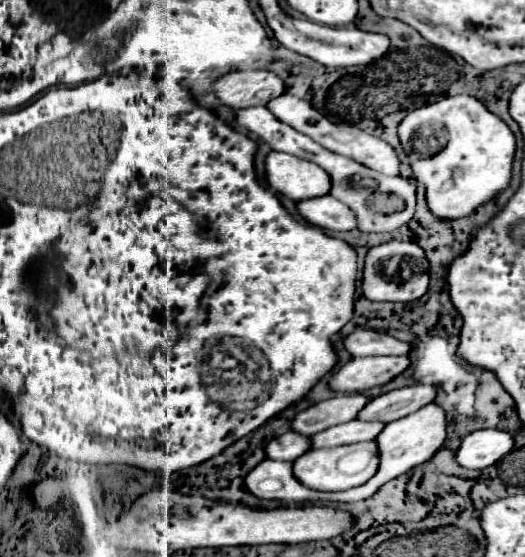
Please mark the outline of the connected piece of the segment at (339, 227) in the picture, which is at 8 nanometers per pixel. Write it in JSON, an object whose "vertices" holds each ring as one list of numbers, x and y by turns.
{"vertices":[[331,195,301,201,297,203,297,207,303,219,313,223,315,227,323,227,329,231,351,231,357,227,355,213]]}

